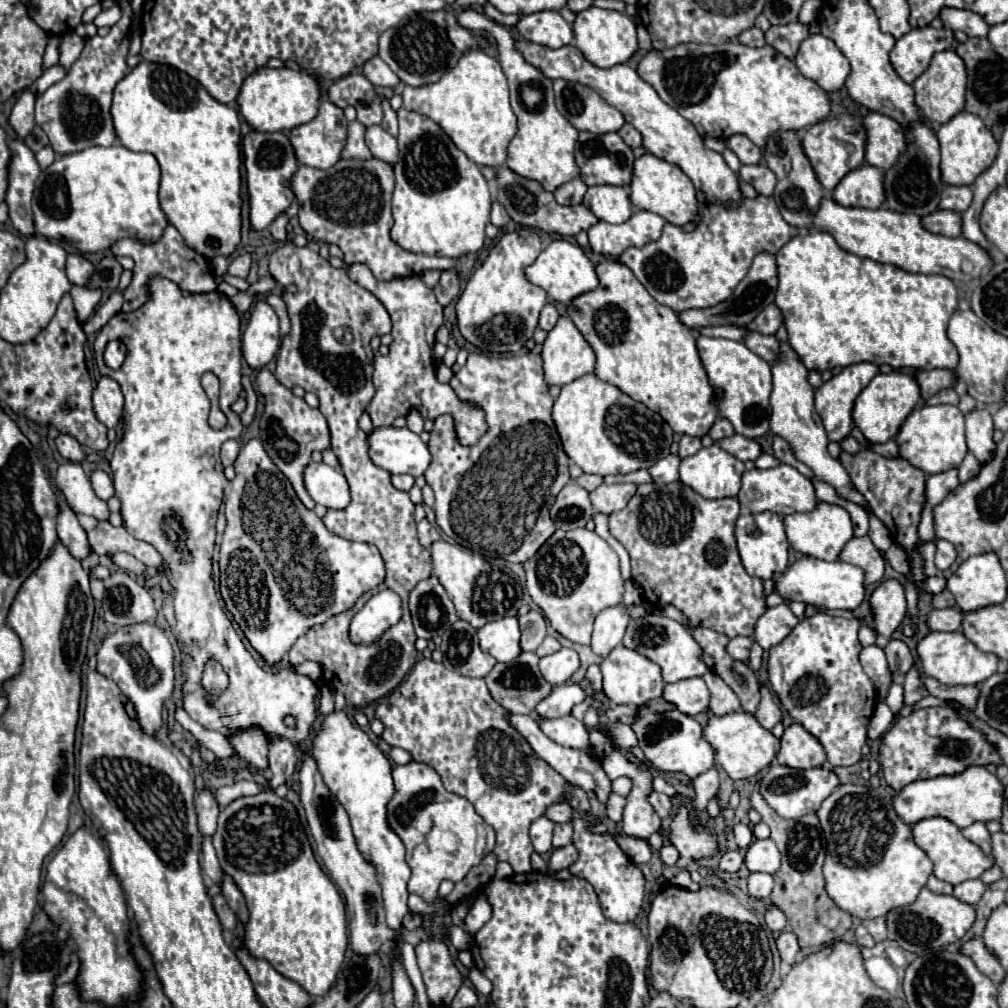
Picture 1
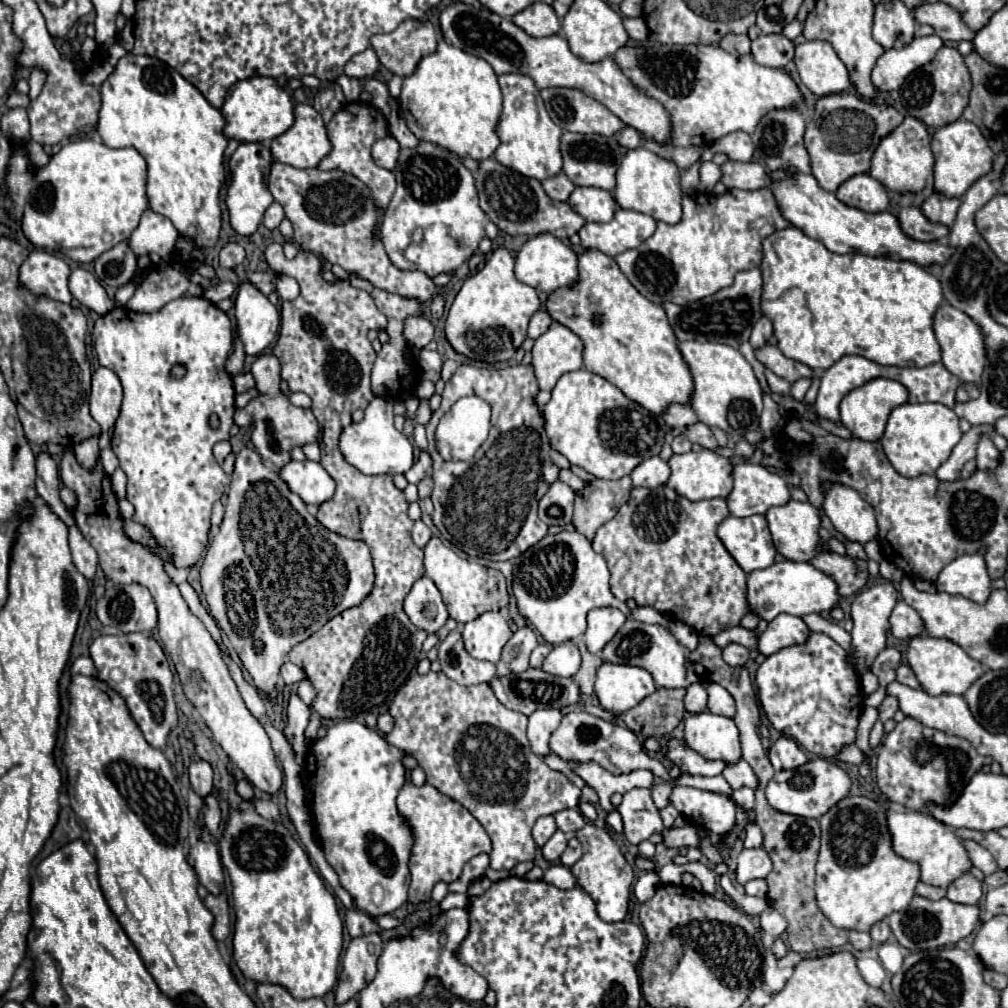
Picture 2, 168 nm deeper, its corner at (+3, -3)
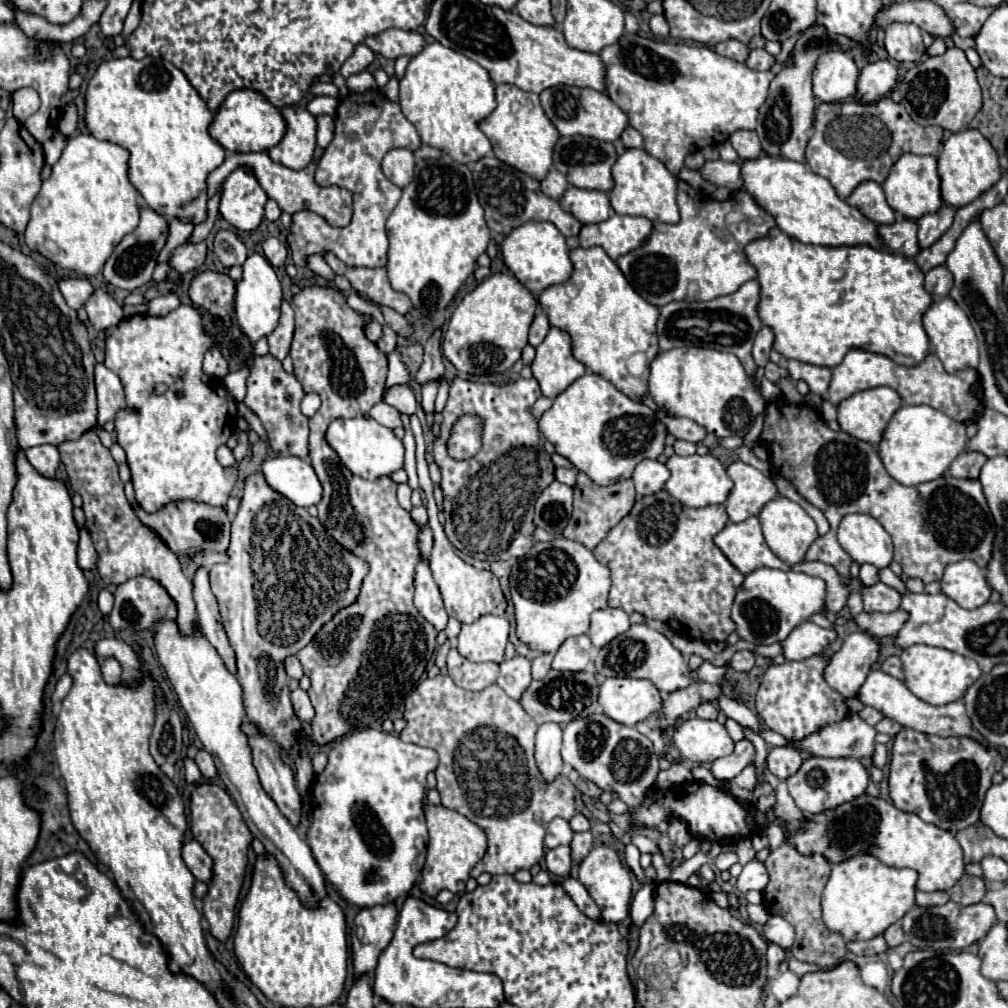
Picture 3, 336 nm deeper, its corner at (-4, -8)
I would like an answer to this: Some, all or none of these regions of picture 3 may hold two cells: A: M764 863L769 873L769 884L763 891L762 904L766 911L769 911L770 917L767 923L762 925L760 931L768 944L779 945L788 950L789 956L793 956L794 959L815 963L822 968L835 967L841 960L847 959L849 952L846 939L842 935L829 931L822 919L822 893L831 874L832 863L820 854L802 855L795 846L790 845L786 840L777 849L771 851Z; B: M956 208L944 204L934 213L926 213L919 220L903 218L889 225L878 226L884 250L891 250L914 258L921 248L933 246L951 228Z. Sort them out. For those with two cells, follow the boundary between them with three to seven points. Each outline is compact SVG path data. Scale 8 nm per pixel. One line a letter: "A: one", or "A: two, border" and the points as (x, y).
A: two, border (770, 915), (780, 914), (792, 926), (794, 930), (793, 942), (787, 949)
B: two, border (917, 221), (917, 241), (921, 247)

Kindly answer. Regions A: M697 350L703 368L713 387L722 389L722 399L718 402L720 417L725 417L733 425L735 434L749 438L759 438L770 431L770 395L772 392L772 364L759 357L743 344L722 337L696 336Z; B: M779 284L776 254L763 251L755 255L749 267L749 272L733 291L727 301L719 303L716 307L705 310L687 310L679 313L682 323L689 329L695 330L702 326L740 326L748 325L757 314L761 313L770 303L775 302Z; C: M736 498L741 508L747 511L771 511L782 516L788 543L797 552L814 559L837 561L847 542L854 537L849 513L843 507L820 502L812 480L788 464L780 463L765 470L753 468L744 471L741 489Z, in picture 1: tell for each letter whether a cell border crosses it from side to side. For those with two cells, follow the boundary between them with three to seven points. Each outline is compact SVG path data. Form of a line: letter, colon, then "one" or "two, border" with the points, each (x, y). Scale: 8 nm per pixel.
A: one
B: one
C: two, border (820, 502), (811, 510), (792, 512), (783, 517)

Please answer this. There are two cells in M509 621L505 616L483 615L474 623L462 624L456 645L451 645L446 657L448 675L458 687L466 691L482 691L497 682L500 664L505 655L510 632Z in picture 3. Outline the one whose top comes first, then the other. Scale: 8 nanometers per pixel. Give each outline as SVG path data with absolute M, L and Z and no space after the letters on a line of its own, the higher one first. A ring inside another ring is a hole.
M483 615L474 623L462 624L456 638L458 651L473 662L501 664L510 632L505 616Z
M455 644L451 645L446 657L446 668L455 685L466 691L482 691L496 684L500 674L500 664L469 661L459 653Z

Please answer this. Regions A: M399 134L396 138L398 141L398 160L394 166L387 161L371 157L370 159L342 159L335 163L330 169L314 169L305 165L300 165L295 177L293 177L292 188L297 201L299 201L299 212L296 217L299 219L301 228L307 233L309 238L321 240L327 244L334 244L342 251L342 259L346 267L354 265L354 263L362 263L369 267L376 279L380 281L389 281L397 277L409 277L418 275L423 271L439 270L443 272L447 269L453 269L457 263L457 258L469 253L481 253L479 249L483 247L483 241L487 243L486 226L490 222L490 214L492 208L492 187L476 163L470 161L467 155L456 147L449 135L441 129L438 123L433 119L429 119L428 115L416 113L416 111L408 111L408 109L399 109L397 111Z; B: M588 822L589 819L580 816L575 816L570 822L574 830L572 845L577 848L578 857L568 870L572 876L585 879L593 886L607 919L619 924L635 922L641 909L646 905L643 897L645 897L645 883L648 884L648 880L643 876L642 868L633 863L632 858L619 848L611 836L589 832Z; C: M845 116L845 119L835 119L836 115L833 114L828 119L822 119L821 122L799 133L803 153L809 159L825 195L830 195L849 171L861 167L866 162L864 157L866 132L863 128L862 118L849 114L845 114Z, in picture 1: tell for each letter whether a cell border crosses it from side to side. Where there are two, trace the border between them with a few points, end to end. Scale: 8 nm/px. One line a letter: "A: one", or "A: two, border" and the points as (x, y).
A: two, border (394, 166), (391, 237), (413, 252), (456, 259)
B: one
C: one

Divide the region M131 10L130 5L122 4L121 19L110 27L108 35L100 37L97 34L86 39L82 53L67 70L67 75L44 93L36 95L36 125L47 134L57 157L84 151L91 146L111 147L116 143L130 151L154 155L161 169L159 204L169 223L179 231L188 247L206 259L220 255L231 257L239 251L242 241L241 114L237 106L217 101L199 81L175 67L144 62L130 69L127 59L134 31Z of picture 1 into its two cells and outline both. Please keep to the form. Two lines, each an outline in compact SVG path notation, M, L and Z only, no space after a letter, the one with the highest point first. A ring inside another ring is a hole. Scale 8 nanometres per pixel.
M122 4L121 19L110 27L108 35L100 37L97 34L86 39L82 53L67 70L67 75L48 87L44 93L36 95L36 125L47 134L49 144L57 157L84 151L91 146L111 147L119 143L111 107L115 86L130 71L127 59L134 31L134 27L131 28L131 20L134 20L131 10L130 5Z
M139 63L115 86L111 115L119 143L130 151L151 153L161 169L158 194L160 207L169 223L179 231L188 247L210 260L217 256L231 257L239 251L242 241L241 224L241 114L237 106L226 105L208 91L170 65Z

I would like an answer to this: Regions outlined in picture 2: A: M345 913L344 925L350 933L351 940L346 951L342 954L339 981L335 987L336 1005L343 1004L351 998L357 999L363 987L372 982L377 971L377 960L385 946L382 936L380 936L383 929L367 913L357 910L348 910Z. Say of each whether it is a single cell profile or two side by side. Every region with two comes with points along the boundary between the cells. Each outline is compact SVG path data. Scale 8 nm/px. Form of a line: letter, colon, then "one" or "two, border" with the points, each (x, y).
A: two, border (380, 934), (372, 932), (351, 938)

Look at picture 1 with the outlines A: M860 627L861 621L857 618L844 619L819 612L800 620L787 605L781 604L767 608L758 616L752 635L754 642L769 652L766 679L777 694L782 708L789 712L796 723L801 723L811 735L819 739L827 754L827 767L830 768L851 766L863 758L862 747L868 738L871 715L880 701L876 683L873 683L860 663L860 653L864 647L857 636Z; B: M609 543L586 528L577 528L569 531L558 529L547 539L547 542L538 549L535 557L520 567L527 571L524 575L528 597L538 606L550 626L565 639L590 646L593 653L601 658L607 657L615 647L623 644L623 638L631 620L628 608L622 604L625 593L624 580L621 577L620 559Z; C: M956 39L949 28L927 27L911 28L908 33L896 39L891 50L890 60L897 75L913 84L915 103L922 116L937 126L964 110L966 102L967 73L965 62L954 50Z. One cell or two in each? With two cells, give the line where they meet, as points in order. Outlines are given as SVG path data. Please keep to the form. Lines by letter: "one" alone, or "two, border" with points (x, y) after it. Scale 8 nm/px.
A: two, border (800, 620), (777, 644), (767, 650)
B: two, border (621, 604), (605, 608), (594, 619), (589, 641), (590, 645)
C: two, border (953, 50), (948, 49), (938, 52), (912, 83)

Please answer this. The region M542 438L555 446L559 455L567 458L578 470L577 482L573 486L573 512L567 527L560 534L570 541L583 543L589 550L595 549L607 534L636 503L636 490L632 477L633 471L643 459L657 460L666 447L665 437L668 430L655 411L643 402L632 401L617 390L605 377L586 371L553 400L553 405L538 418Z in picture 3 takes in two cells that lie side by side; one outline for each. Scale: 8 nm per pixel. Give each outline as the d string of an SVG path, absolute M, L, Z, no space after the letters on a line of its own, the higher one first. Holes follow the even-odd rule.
M586 371L553 400L553 405L538 418L542 438L555 446L559 455L567 458L578 472L586 473L595 483L608 486L632 477L633 471L643 459L657 460L666 447L668 430L655 411L643 402L632 401L617 390L605 377Z
M578 472L577 482L573 486L574 502L573 512L570 516L567 527L560 534L561 537L570 541L578 541L583 543L589 550L595 549L607 534L623 517L626 517L631 511L633 504L636 503L636 490L633 480L624 479L622 481L603 486L595 483L586 475L586 473Z

